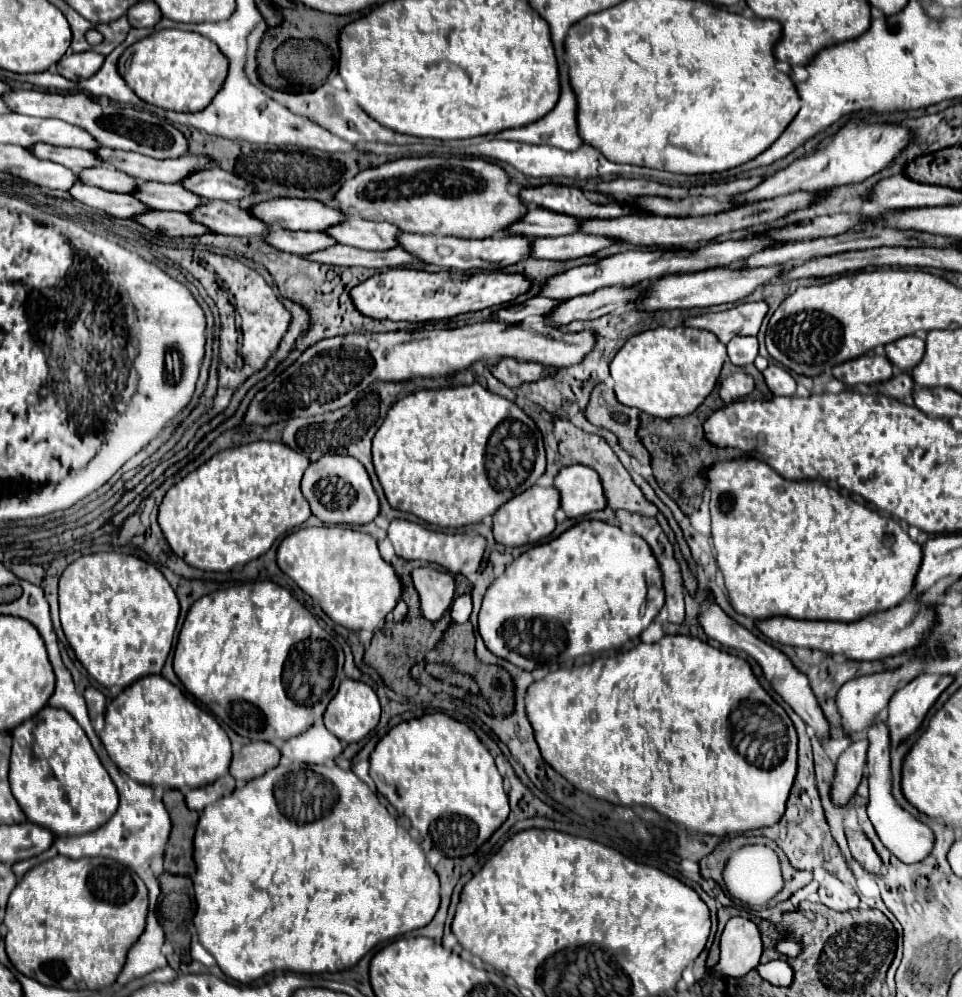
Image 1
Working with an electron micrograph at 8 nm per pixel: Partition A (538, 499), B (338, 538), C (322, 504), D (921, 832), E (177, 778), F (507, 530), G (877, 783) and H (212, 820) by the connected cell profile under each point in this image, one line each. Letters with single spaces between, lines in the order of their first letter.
A F
B
C
D G
E
H

